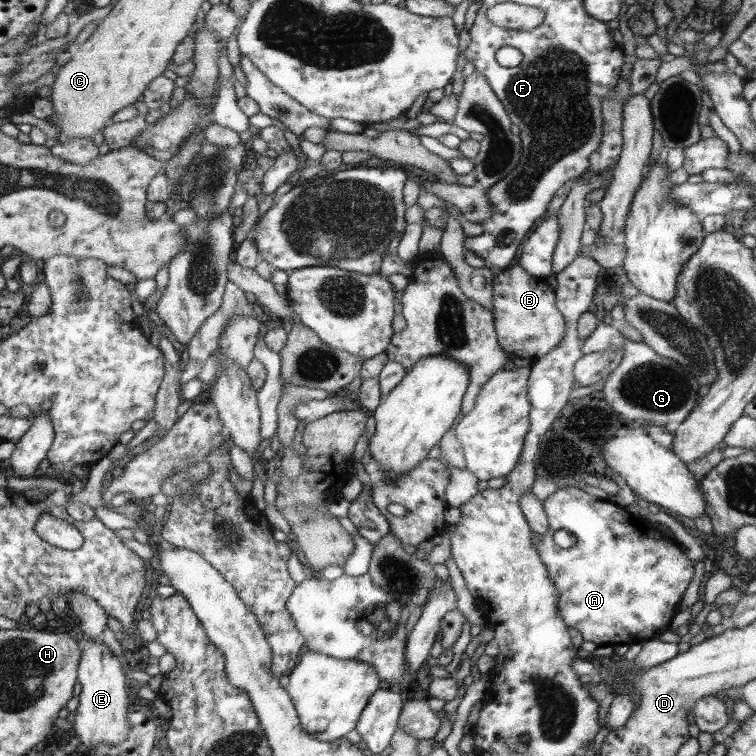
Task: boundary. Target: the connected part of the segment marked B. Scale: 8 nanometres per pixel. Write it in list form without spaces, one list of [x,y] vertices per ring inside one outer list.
[[[519,264],[494,272],[493,320],[496,321],[497,340],[501,348],[520,362],[538,360],[554,351],[565,338],[566,319],[556,306],[554,290],[546,278],[528,275]]]

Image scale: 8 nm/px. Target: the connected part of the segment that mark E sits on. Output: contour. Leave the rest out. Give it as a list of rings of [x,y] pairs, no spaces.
[[[100,638],[82,639],[82,658],[80,664],[80,704],[76,710],[76,718],[74,718],[73,731],[80,742],[88,747],[88,754],[93,753],[96,747],[101,744],[110,744],[117,746],[127,737],[129,732],[129,722],[126,720],[128,714],[128,694],[126,694],[126,674],[122,670],[120,660],[110,652],[110,648],[102,642]]]

